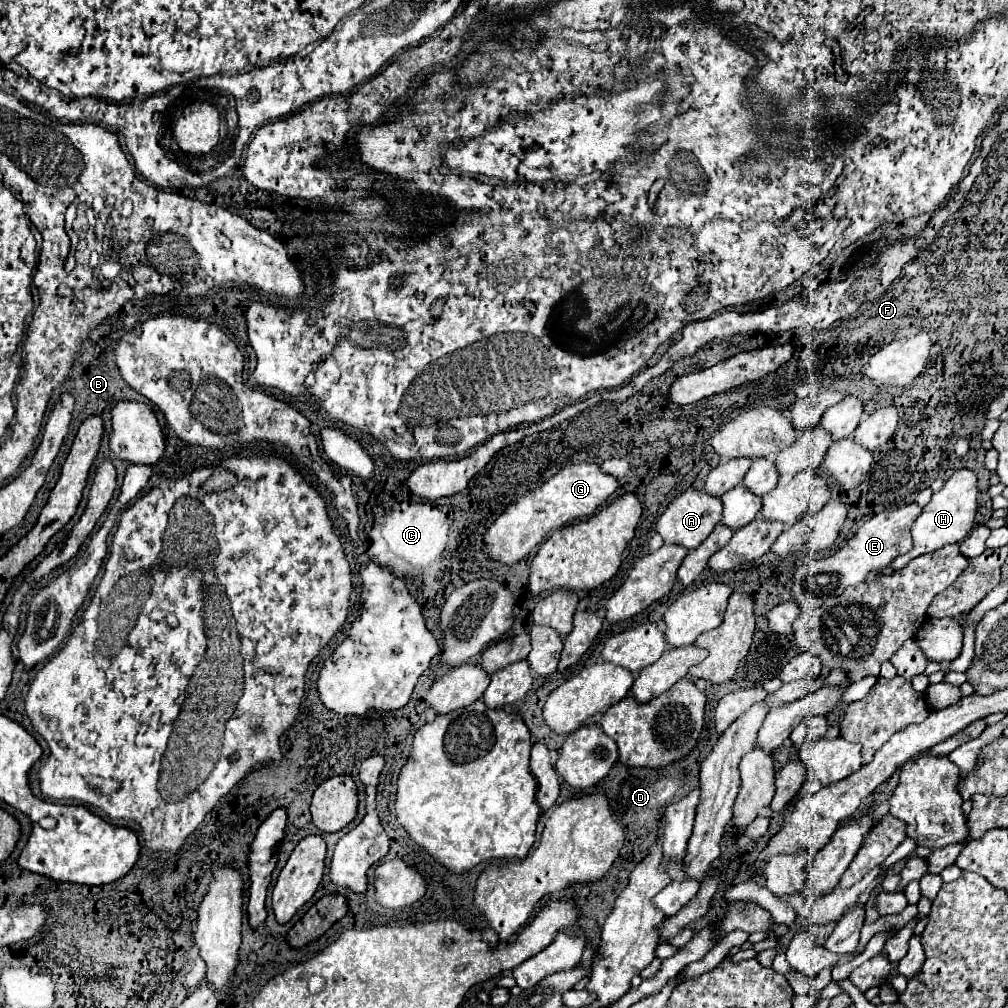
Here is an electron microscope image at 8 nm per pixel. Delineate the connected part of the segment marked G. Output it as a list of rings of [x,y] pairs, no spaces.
[[[578,463],[568,465],[562,471],[558,471],[554,477],[550,477],[540,487],[528,491],[526,495],[518,497],[514,503],[510,503],[504,513],[486,529],[484,533],[484,545],[482,551],[504,565],[514,565],[528,557],[532,549],[544,539],[570,523],[572,519],[584,519],[596,513],[600,505],[618,489],[618,481],[606,473],[600,471],[596,463]]]

